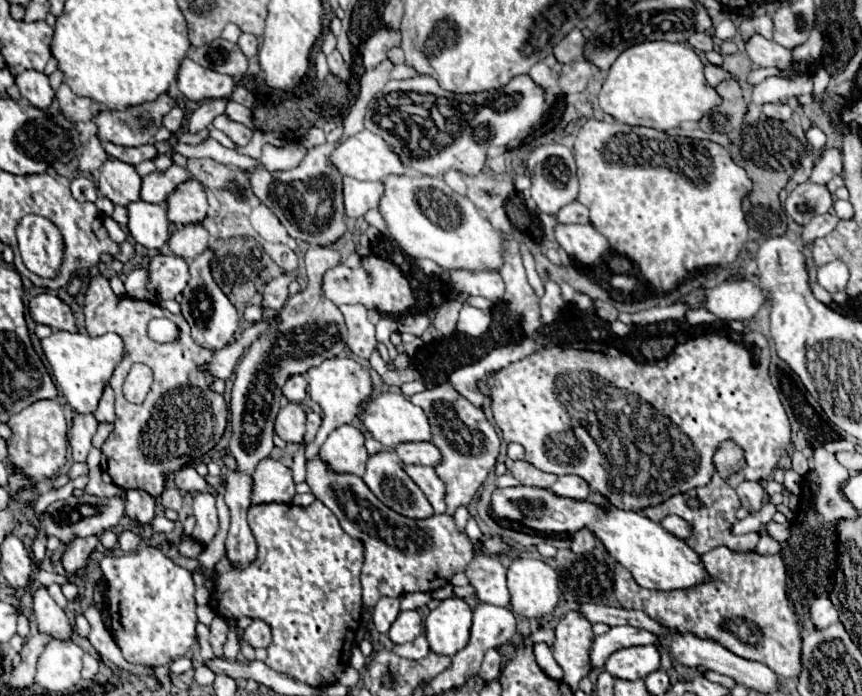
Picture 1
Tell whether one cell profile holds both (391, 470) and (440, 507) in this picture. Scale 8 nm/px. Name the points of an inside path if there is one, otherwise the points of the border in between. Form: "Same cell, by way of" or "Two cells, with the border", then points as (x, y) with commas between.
Two cells, with the border (402, 463), (402, 469), (420, 487), (422, 493), (433, 507), (434, 514)

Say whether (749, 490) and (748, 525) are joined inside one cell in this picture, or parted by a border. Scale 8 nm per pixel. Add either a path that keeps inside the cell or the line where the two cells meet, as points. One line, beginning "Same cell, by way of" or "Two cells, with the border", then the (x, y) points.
Two cells, with the border (750, 514), (754, 514), (760, 511), (763, 502), (767, 499)

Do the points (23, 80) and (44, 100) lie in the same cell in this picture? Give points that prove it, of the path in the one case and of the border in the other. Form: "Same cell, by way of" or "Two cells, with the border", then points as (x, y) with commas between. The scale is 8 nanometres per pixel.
Same cell, by way of (40, 80)

